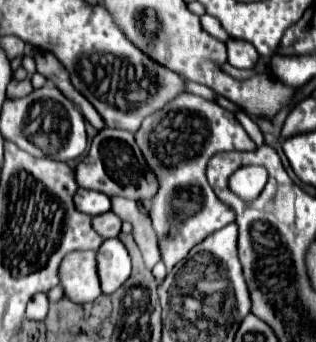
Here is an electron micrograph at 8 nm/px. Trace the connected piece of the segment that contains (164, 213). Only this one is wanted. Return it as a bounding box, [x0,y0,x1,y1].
[135,93,257,271]

